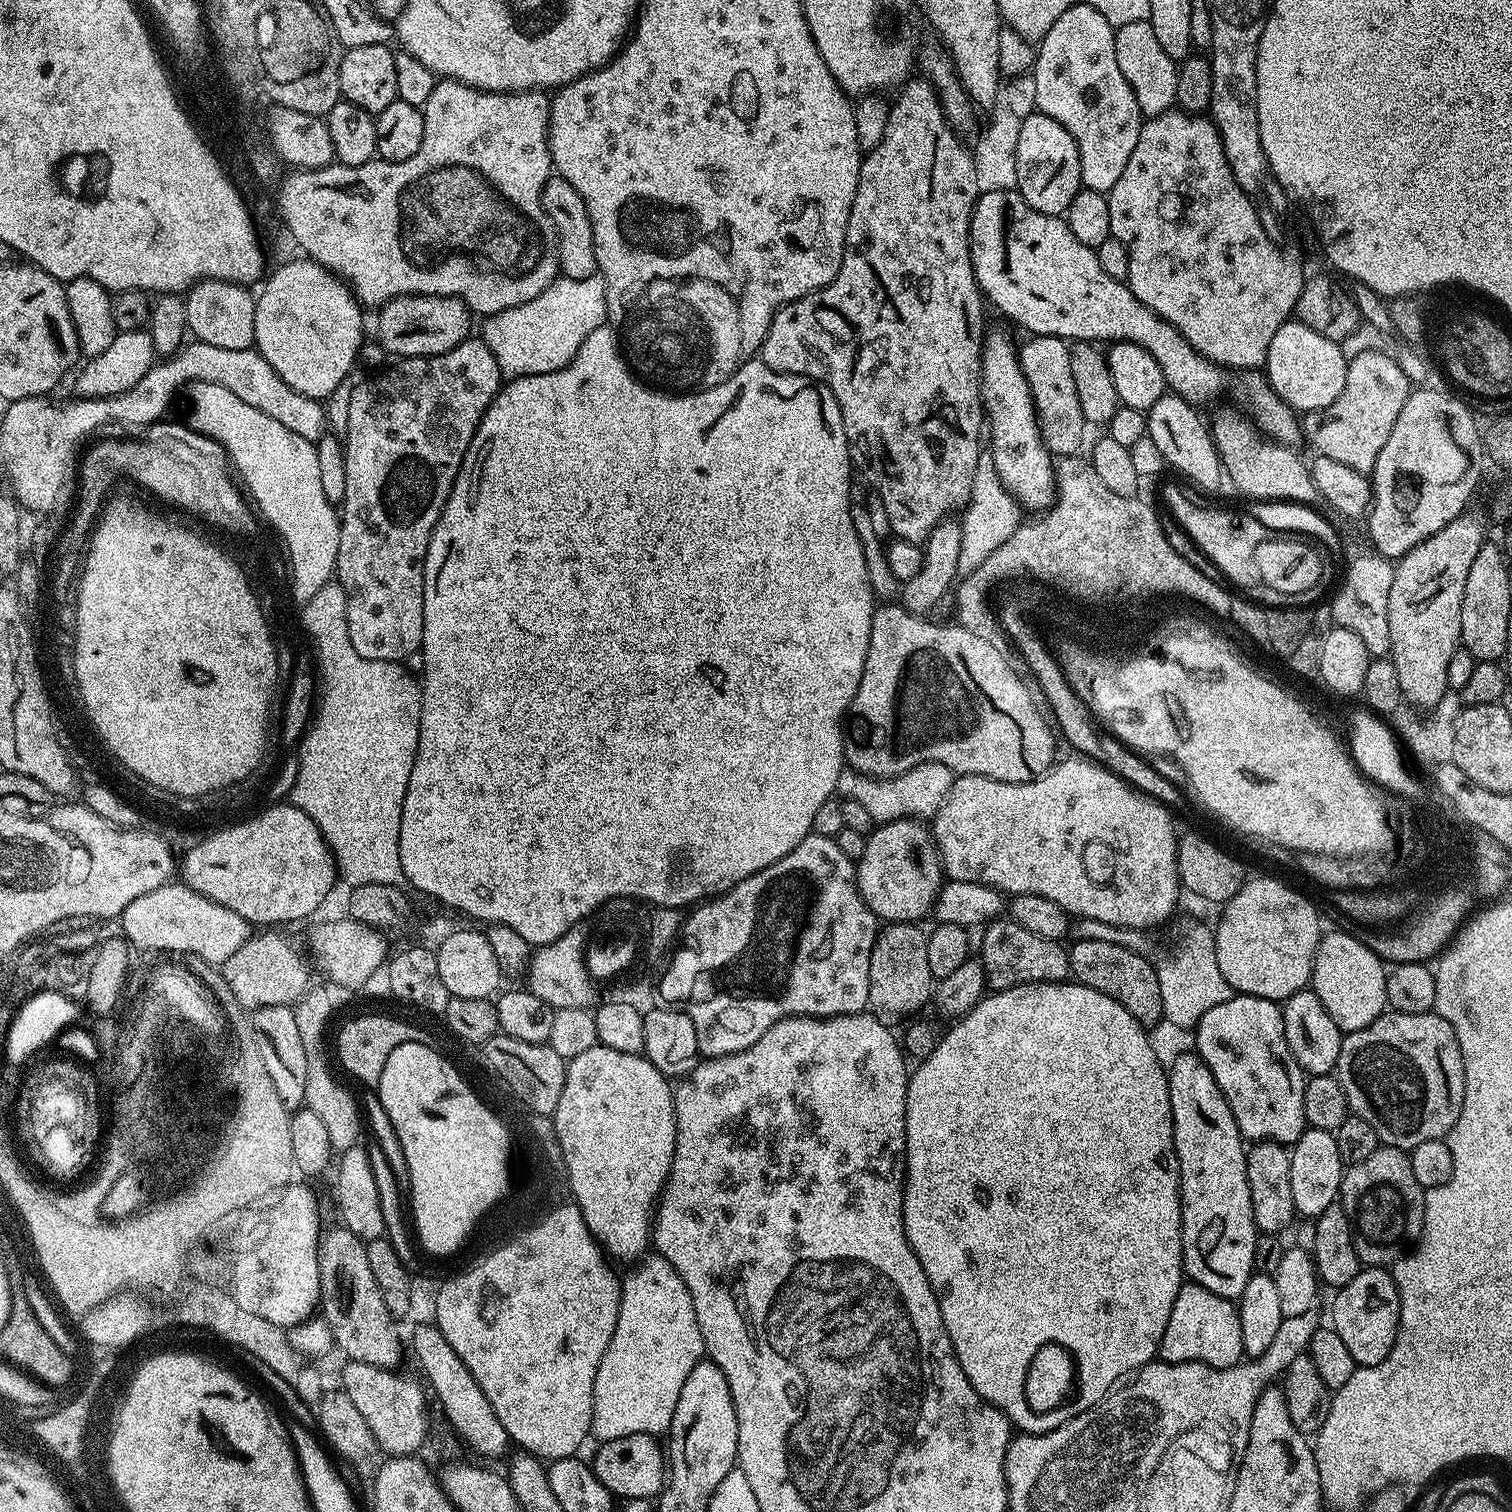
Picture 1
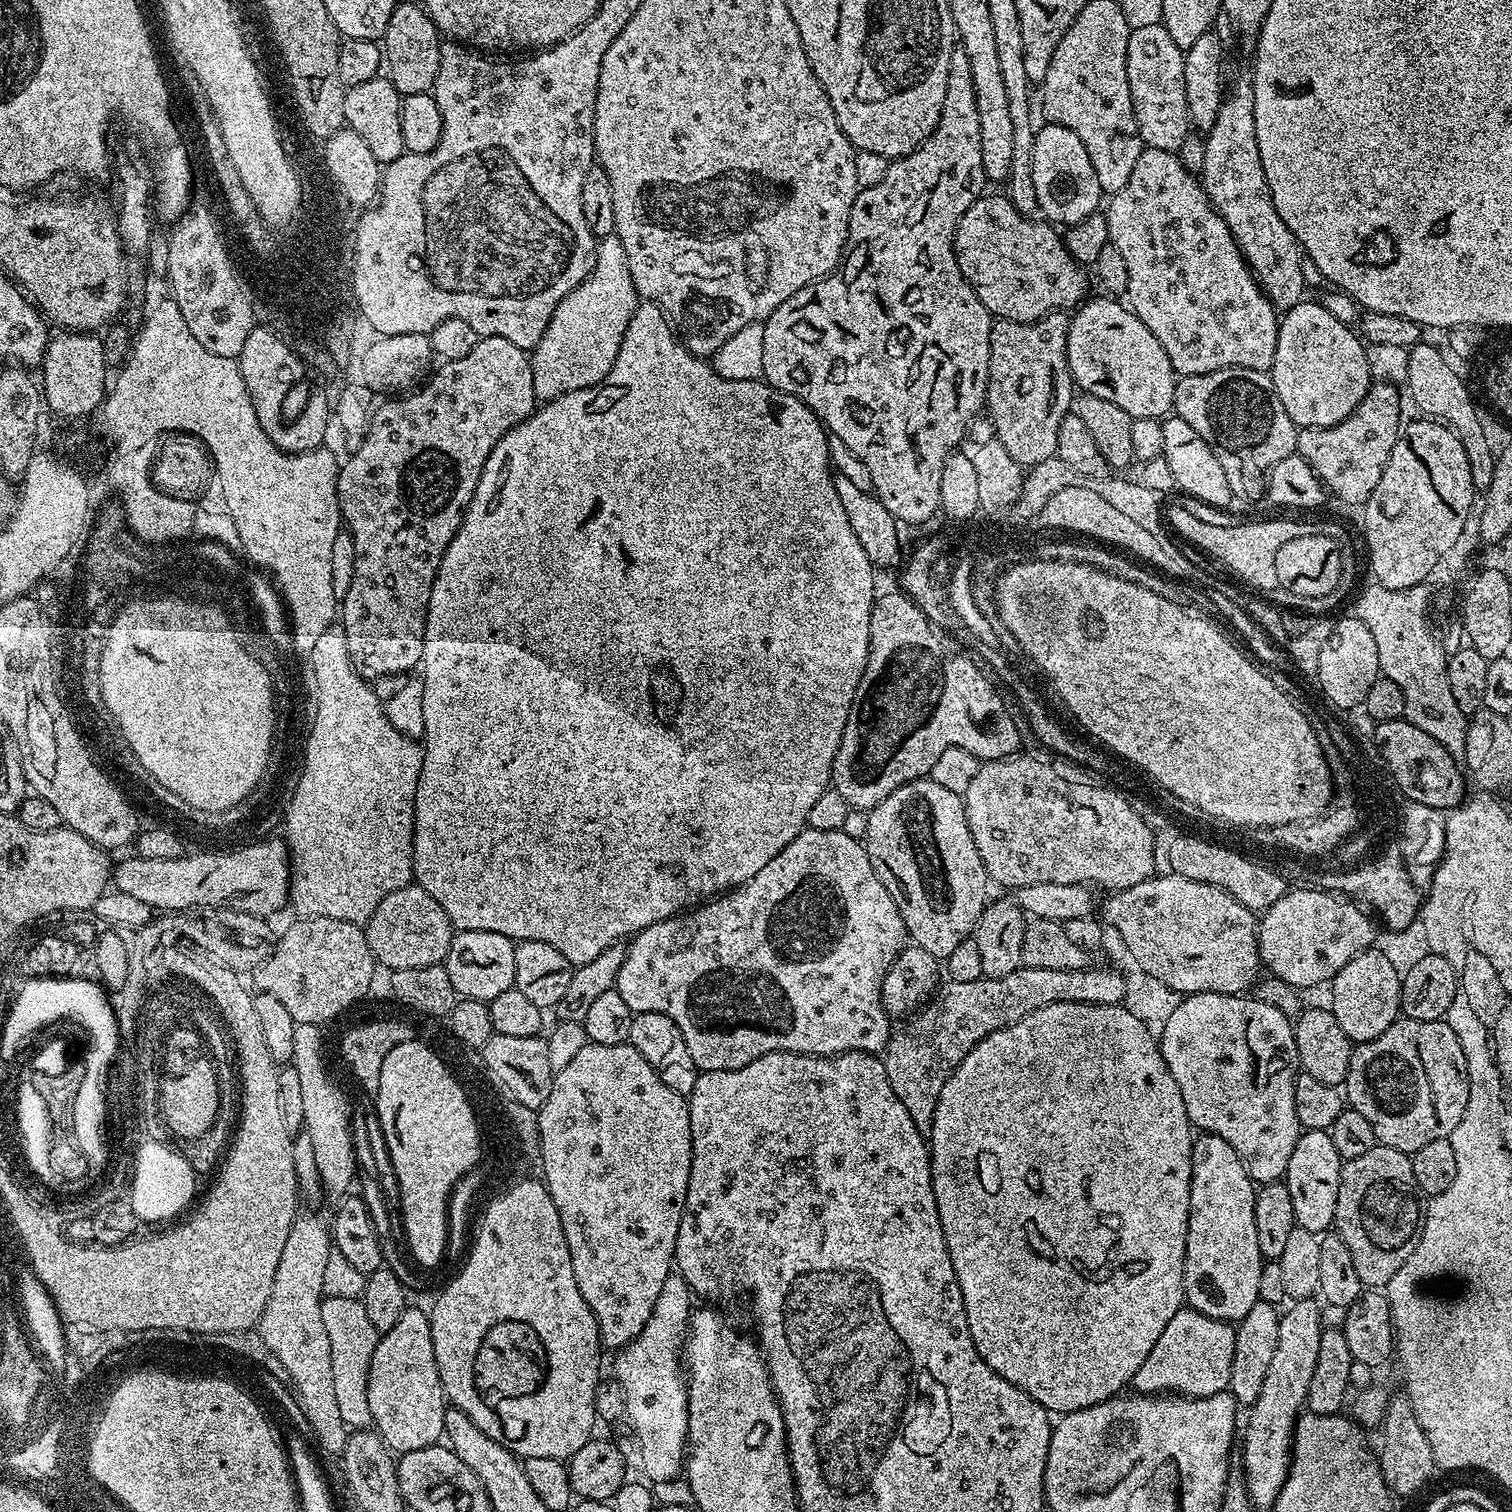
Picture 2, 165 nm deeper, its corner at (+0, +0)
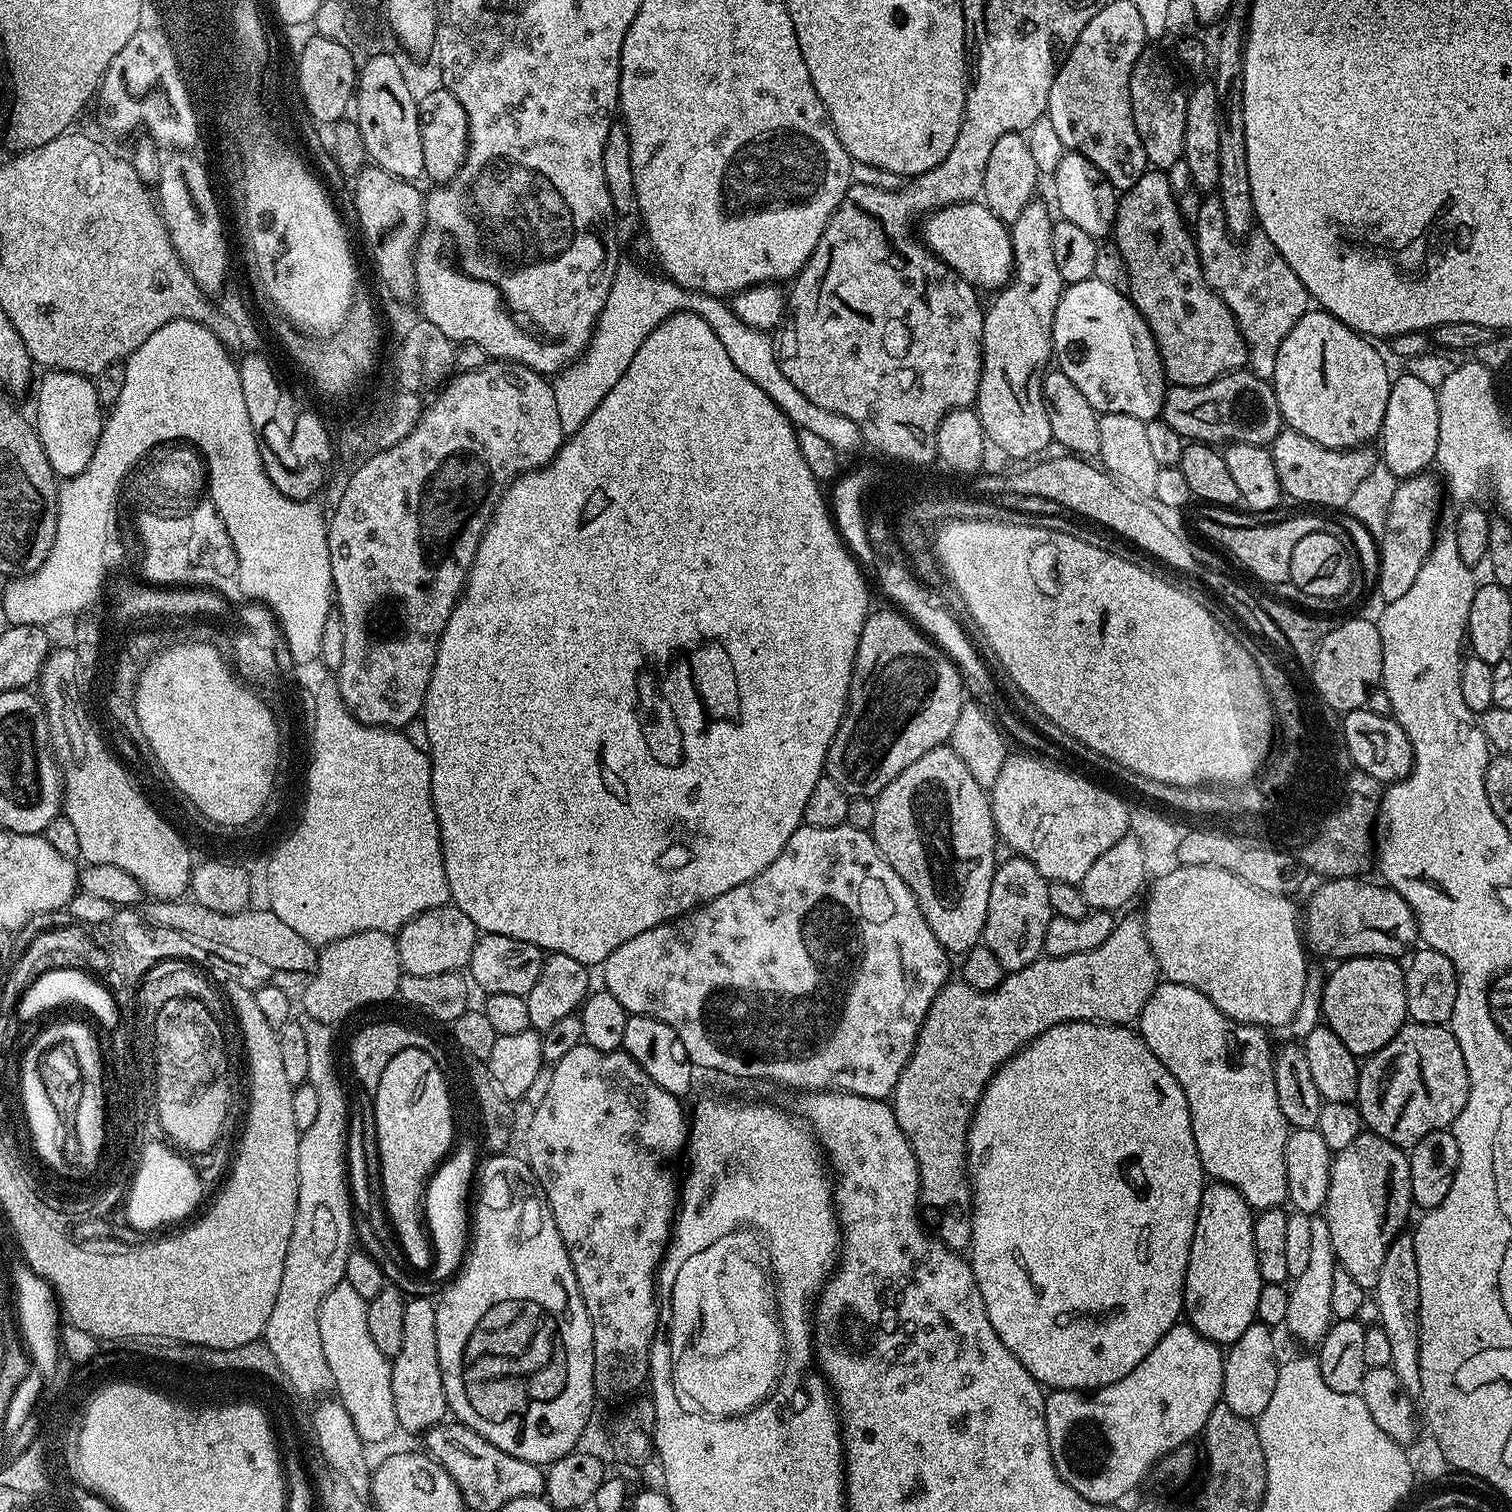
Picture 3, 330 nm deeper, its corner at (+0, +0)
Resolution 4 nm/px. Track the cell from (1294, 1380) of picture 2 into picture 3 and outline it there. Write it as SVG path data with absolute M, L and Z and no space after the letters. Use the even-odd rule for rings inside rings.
M1322 1214L1310 1216L1311 1255L1305 1271L1293 1279L1289 1287L1289 1309L1284 1319L1285 1329L1288 1328L1293 1338L1304 1344L1319 1345L1325 1333L1330 1329L1334 1317L1330 1310L1331 1286L1334 1283L1334 1270L1338 1266L1334 1246L1331 1241L1330 1226Z

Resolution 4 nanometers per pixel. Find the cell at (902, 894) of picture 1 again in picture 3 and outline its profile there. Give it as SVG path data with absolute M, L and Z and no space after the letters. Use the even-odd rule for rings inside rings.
M941 746L930 750L926 754L922 754L922 758L918 758L918 762L914 762L911 766L906 766L906 770L902 770L902 774L898 774L898 778L894 778L894 782L890 782L881 790L879 796L875 797L873 804L876 805L872 808L870 831L872 840L876 844L876 849L880 851L880 856L887 864L894 866L894 874L898 874L898 878L902 878L902 882L906 882L906 886L910 886L910 890L922 910L922 918L926 918L926 926L930 926L930 930L934 930L934 938L938 938L941 946L949 954L969 952L973 946L981 943L984 935L986 910L990 902L990 886L998 867L998 859L996 860L998 837L996 827L994 826L994 818L992 817L992 802L989 793L984 791L973 774L970 774L970 769L966 766L966 762L955 753L954 749L949 746Z

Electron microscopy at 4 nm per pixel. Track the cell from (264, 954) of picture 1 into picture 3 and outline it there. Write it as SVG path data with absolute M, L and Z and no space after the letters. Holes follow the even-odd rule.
M366 930L358 934L350 934L333 944L325 944L318 952L318 969L308 981L308 1008L319 1018L334 1020L343 1016L348 1009L355 1008L361 1001L388 996L396 986L396 962L400 958L395 939L387 932Z

